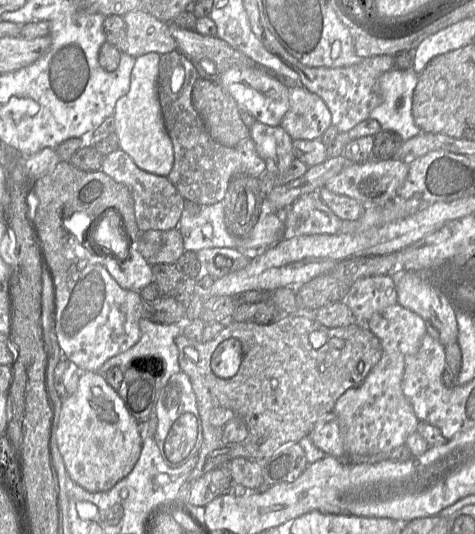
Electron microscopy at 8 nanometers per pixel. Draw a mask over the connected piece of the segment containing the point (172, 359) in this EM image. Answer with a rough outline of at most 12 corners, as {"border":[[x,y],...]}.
{"border":[[142,317],[139,341],[97,372],[123,372],[132,361],[160,367],[163,388],[181,371],[175,338],[183,323]]}

